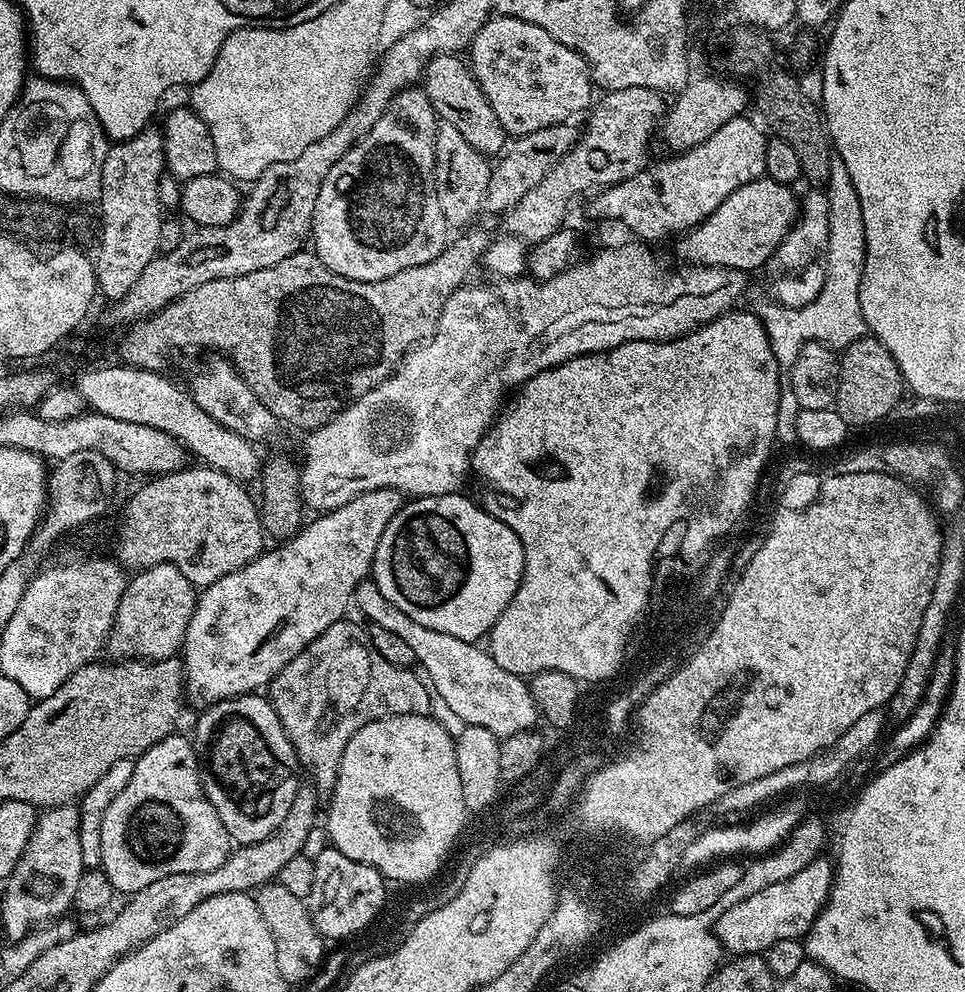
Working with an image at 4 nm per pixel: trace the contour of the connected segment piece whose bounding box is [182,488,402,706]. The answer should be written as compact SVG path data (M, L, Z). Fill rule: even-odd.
M379 488L356 496L331 512L317 515L317 520L309 519L296 535L276 546L280 548L269 547L245 568L234 570L203 589L197 595L190 626L186 626L182 649L187 699L207 706L263 689L314 638L345 619L344 611L353 603L356 588L371 573L378 538L382 538L382 530L386 530L390 518L398 514L401 503L401 493L395 488Z

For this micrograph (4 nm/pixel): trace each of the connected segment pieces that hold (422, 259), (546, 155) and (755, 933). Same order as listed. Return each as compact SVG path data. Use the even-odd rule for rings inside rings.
M423 87L405 88L388 104L388 109L382 114L382 118L378 118L378 122L374 122L374 126L370 126L368 133L341 160L334 162L330 174L326 174L326 182L322 182L322 190L318 190L318 202L314 202L310 233L310 244L316 257L330 270L334 270L334 274L342 274L342 278L350 278L358 282L378 282L390 278L402 270L410 270L410 266L422 266L434 258L438 258L438 254L442 254L444 245L450 239L450 229L442 214L442 206L438 206L438 190L434 178L434 166L436 165L434 162L434 142L436 141L437 123L437 111L428 101Z
M572 122L555 124L542 130L534 130L525 136L515 137L511 141L512 149L510 144L507 151L492 164L488 196L484 199L483 211L497 214L509 212L522 197L530 194L530 190L534 190L534 186L538 186L542 178L546 178L552 167L576 144L578 128L576 132L574 125Z
M818 858L806 866L806 870L798 870L794 878L786 878L786 882L774 882L774 886L766 886L766 890L758 890L758 894L750 894L742 902L730 906L725 912L716 918L714 931L720 940L720 947L725 953L733 957L764 954L767 949L782 939L800 940L811 930L813 922L818 918L820 911L824 909L825 902L832 889L832 877L834 864L831 859Z

